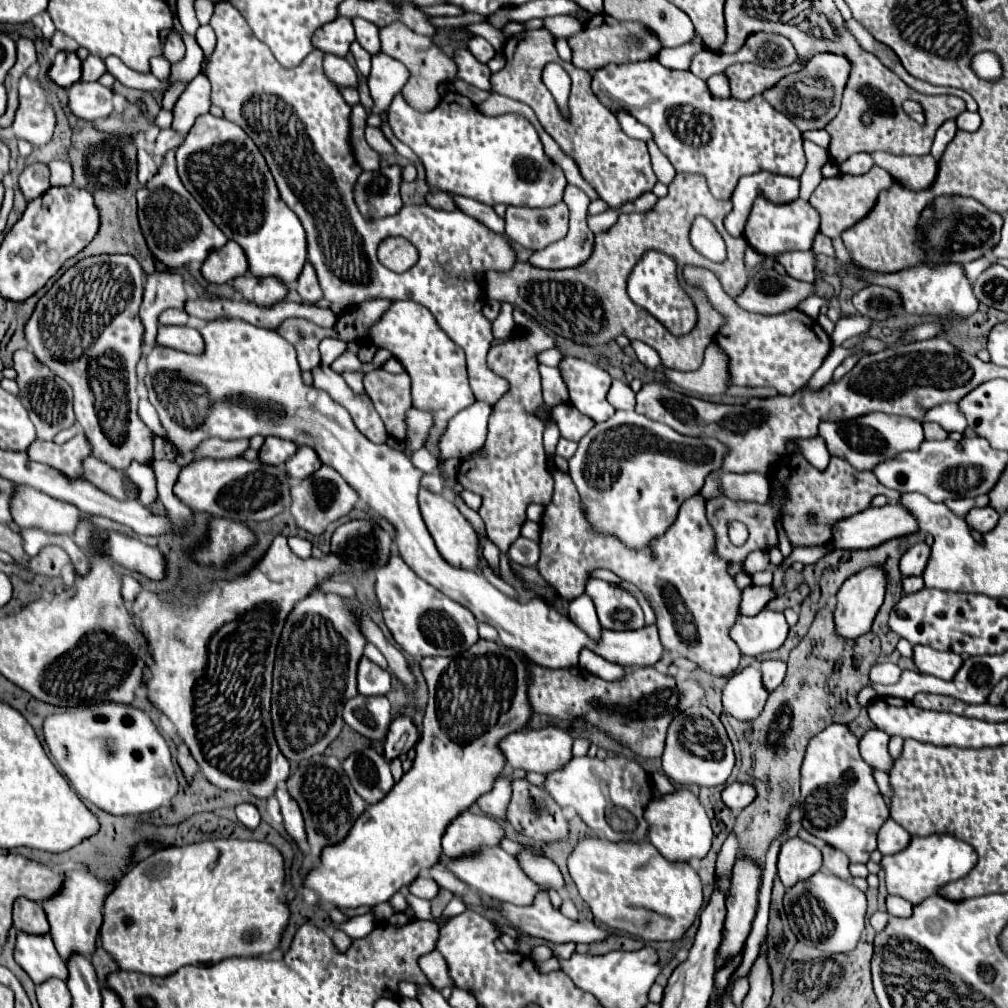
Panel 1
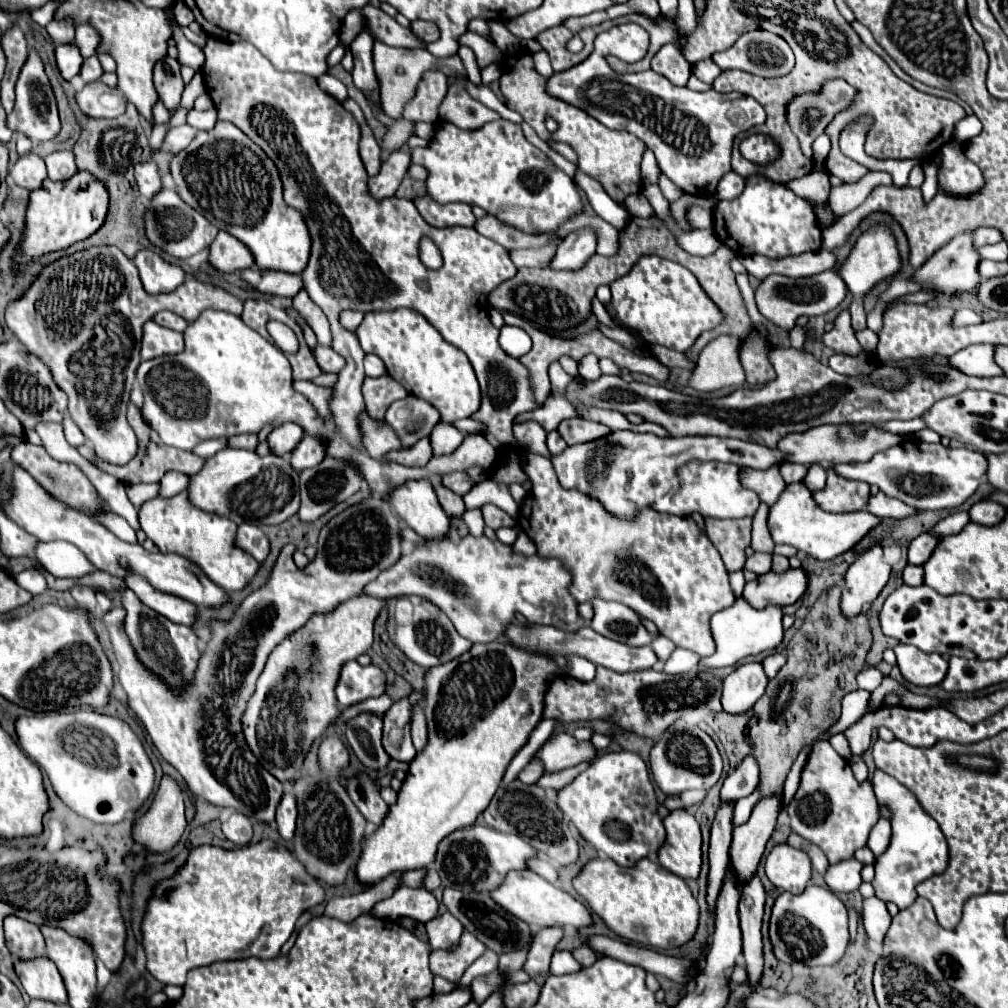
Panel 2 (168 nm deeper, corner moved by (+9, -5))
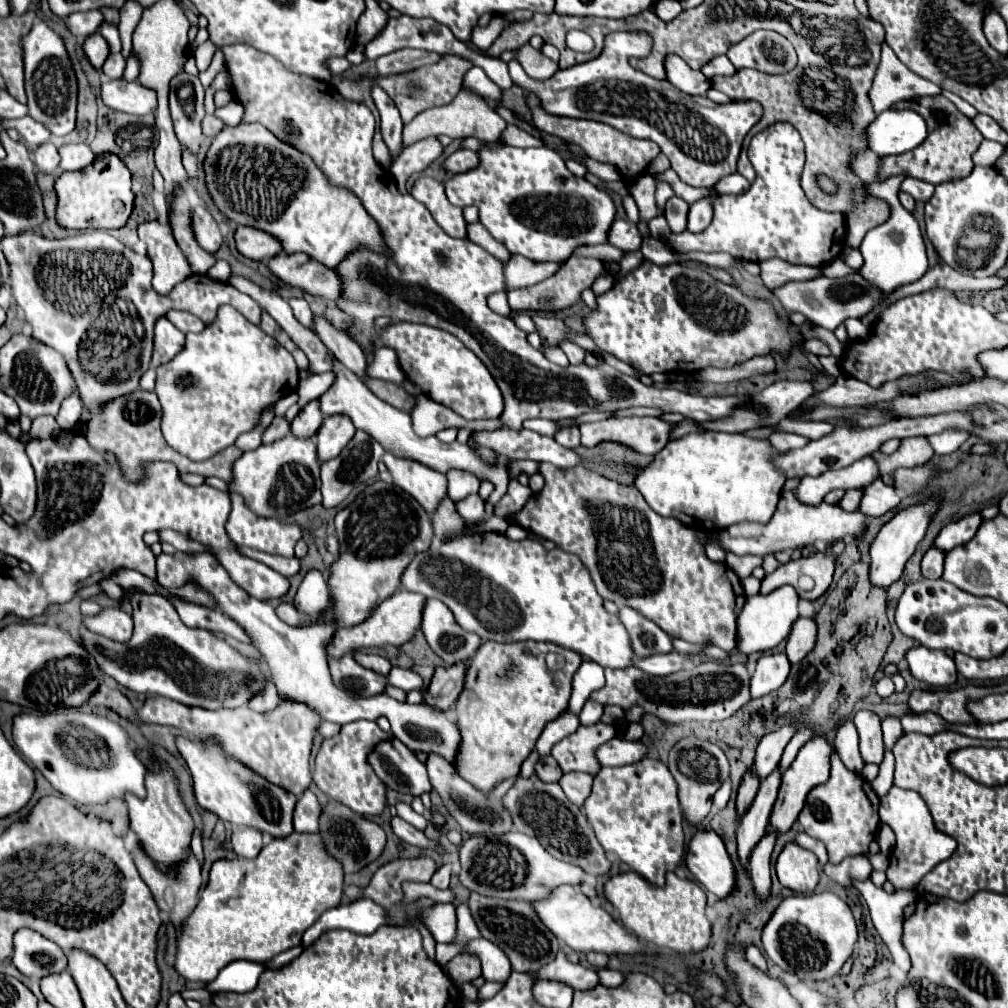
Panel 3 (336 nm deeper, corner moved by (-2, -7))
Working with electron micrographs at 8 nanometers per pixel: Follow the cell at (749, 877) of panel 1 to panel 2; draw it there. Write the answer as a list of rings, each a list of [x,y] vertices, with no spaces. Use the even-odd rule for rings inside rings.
[[[775,794],[775,798],[763,798],[755,804],[751,818],[743,824],[733,828],[733,842],[731,842],[731,864],[737,870],[739,884],[747,882],[755,870],[757,864],[765,852],[765,844],[771,838],[777,816],[783,810],[781,794]]]

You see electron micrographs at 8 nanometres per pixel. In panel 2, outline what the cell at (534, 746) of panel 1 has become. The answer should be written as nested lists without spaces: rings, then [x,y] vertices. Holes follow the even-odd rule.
[[[559,734],[547,740],[535,754],[543,760],[547,772],[559,772],[579,762],[593,762],[597,758],[597,748],[591,742],[579,742],[571,734]]]

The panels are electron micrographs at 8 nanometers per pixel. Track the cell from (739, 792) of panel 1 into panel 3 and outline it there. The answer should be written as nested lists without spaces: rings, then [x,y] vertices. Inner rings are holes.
[[[790,726],[780,728],[778,732],[766,734],[756,748],[756,758],[754,758],[754,764],[750,766],[752,774],[758,776],[760,780],[770,776],[774,772],[774,768],[778,766],[780,756],[792,736],[794,736],[794,728],[790,728]]]

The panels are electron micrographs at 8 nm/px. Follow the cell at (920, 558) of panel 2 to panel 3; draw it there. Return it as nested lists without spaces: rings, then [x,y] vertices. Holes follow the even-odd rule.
[[[970,514],[970,516],[962,518],[962,520],[956,520],[956,522],[946,524],[940,530],[940,534],[936,536],[934,548],[940,548],[942,552],[950,552],[952,548],[970,542],[972,536],[976,534],[980,522],[982,522],[982,516],[980,514]]]

